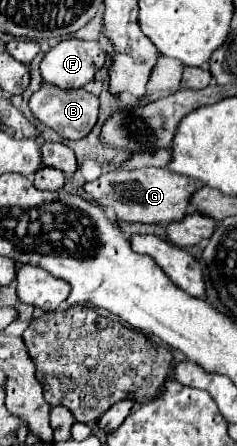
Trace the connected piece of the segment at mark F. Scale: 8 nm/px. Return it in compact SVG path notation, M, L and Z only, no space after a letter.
M65 39L43 57L41 77L61 89L81 89L93 81L95 71L103 63L105 51L99 41Z

